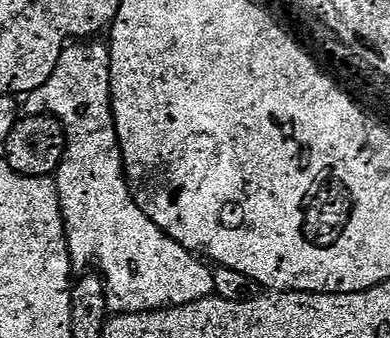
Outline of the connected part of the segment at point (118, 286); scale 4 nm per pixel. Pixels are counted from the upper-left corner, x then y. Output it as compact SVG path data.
M88 45L65 47L56 68L43 83L33 86L32 91L26 95L28 115L47 115L64 128L66 154L55 172L54 182L60 191L60 208L64 210L64 226L68 232L68 252L72 257L72 266L76 269L92 266L92 269L99 272L106 284L107 294L116 298L119 310L124 313L163 311L169 307L184 308L194 301L207 299L216 290L213 268L203 258L174 242L136 204L133 188L126 178L124 156L116 137L116 120L112 117L112 64L107 54L91 59L91 49L84 46Z

